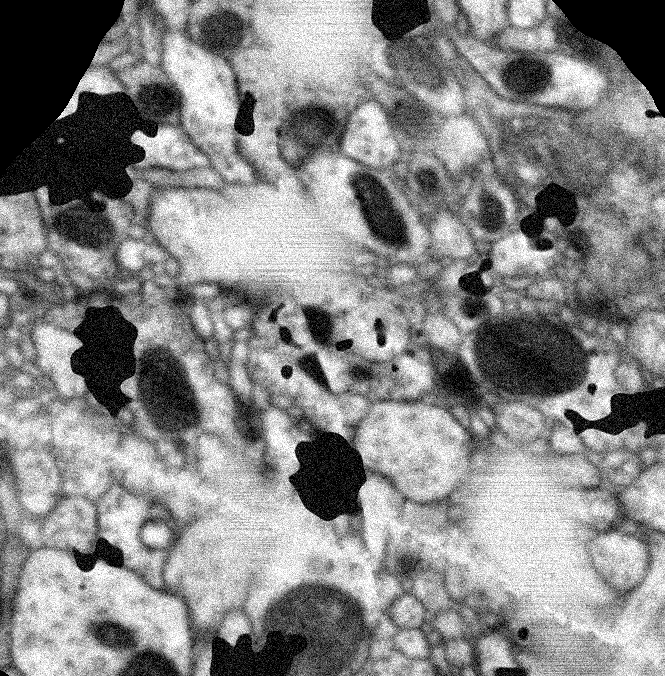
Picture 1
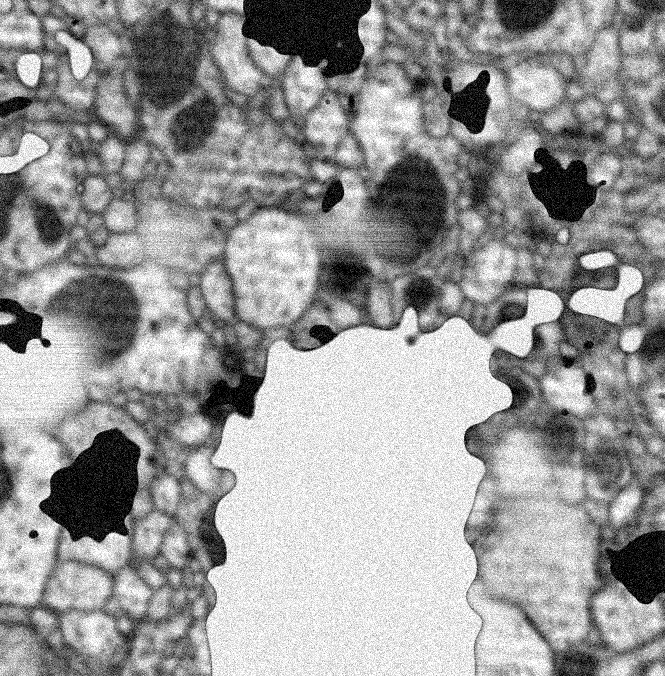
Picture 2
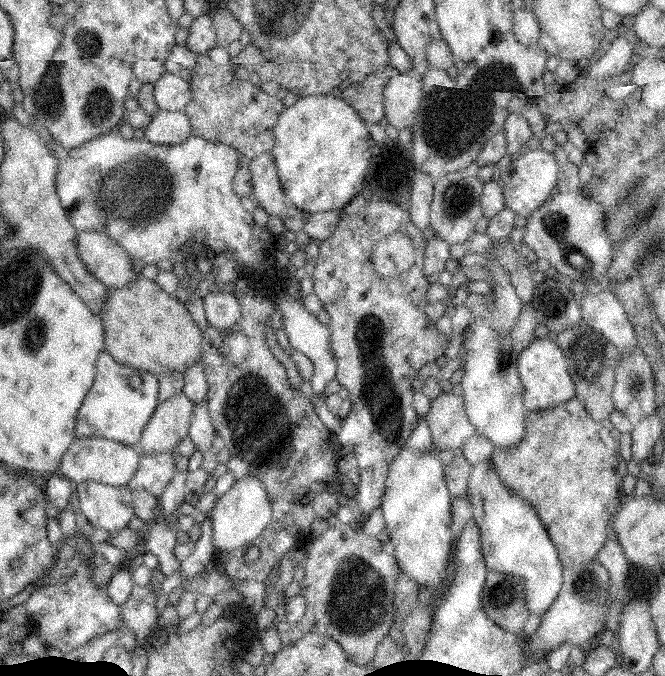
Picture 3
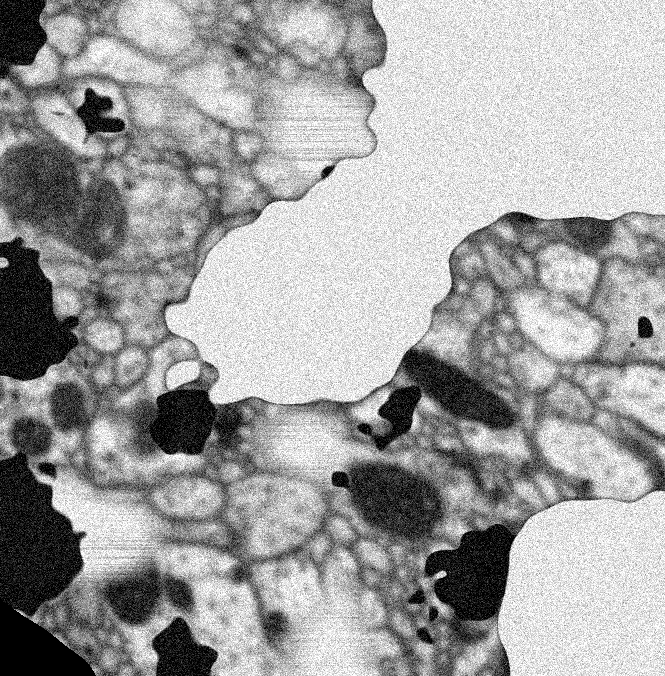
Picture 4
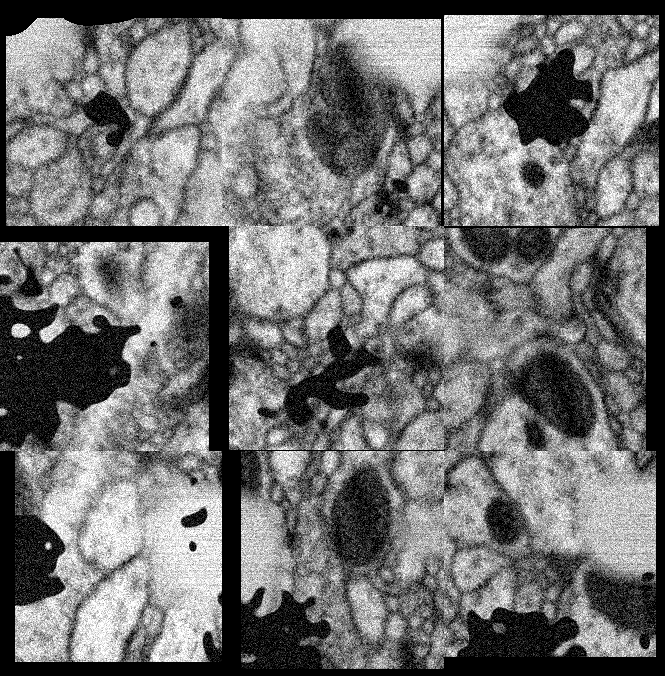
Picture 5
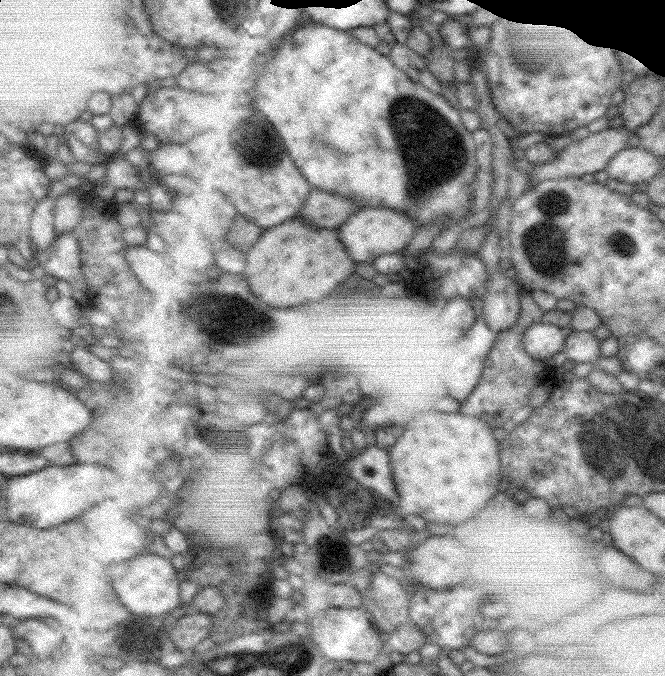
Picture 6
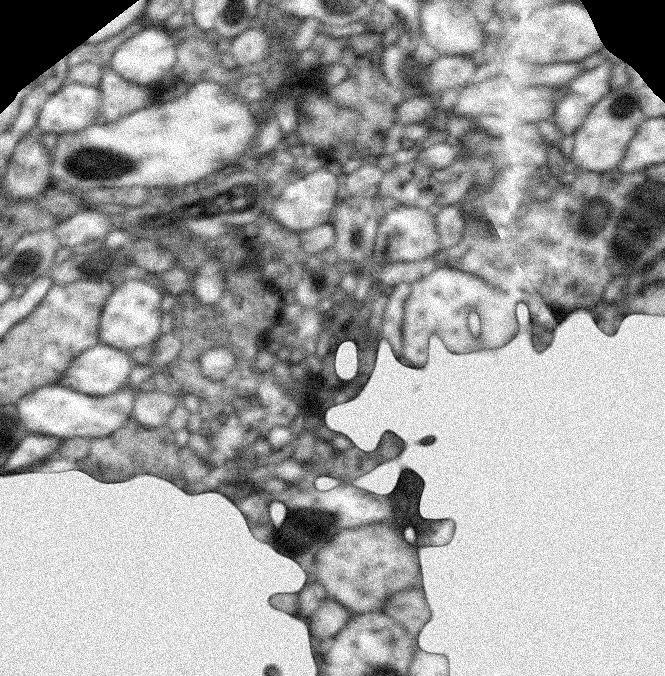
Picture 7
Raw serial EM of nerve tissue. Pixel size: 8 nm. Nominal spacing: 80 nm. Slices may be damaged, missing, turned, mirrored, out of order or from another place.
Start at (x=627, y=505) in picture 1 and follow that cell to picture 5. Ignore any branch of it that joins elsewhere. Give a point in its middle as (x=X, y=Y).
(x=160, y=64)

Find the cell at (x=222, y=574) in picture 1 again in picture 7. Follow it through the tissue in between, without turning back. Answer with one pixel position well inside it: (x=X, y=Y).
(x=359, y=570)

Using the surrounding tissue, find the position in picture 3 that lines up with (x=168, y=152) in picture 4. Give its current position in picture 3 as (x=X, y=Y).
(x=383, y=10)

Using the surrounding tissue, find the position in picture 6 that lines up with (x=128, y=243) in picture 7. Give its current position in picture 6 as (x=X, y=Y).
(x=164, y=654)

